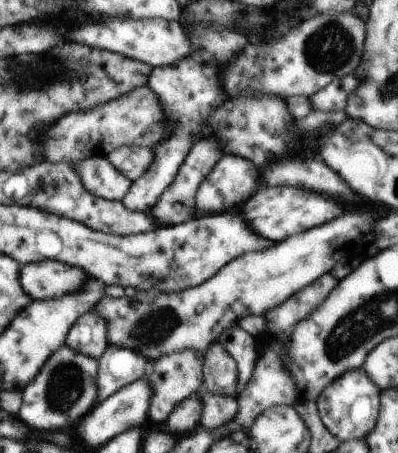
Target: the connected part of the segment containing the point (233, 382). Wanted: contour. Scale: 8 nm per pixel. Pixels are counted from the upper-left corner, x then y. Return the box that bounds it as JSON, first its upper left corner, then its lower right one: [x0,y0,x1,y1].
[204,343,238,396]

